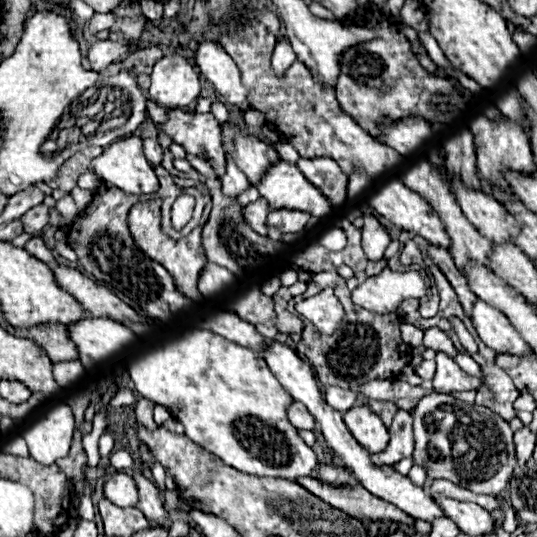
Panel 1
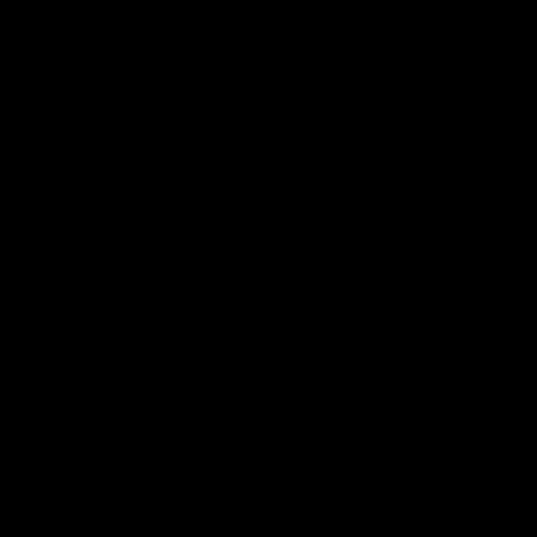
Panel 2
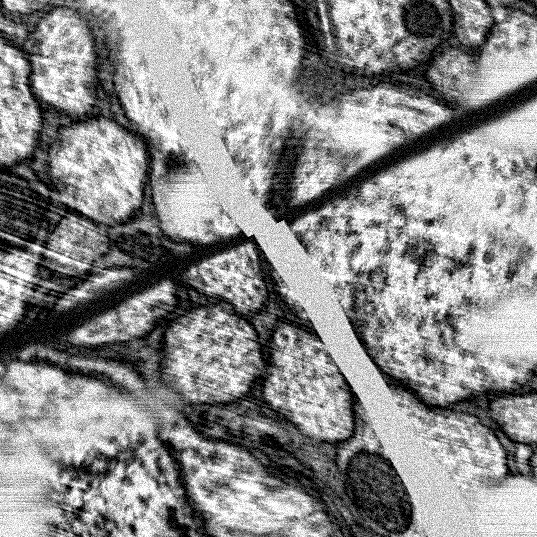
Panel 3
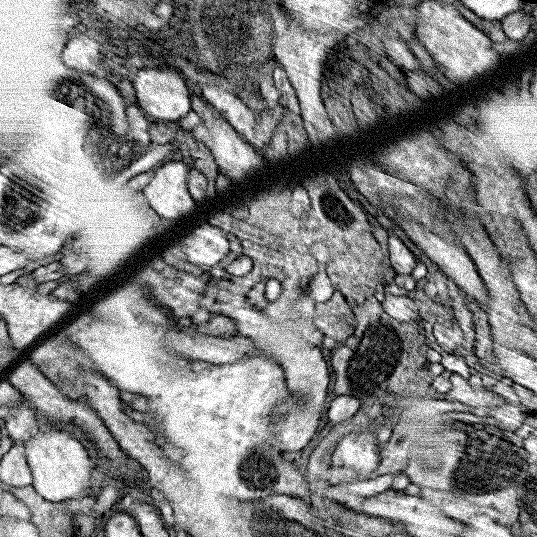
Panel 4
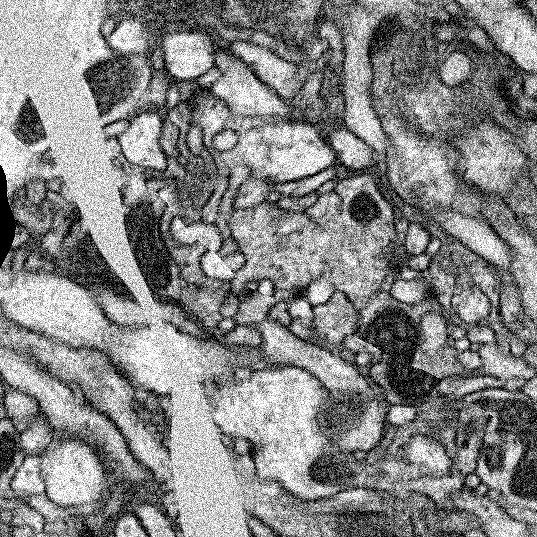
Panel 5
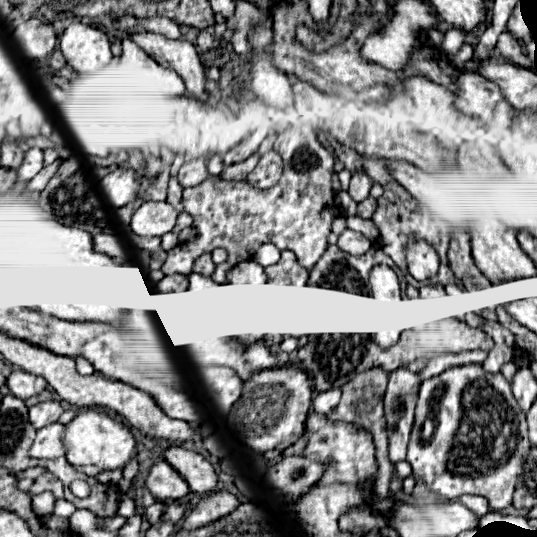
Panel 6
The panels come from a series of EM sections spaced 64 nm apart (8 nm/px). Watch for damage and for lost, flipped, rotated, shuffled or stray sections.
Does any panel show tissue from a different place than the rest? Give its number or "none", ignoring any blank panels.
3

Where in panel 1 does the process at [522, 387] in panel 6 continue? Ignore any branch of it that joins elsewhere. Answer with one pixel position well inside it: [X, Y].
[525, 441]

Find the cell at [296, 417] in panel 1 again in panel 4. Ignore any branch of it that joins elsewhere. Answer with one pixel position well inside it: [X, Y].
[296, 431]

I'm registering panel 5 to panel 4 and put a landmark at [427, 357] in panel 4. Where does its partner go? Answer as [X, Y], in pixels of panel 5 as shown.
[448, 334]

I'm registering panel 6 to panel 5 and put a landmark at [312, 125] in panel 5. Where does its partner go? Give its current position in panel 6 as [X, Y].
[218, 102]

